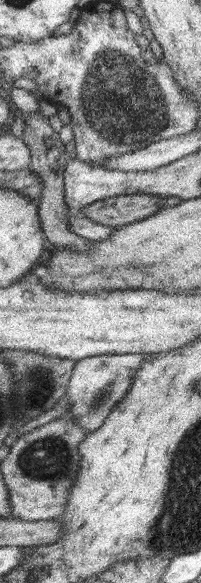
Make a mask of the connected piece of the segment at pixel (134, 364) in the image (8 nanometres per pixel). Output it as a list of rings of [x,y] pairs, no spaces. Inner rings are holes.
[[[141,353],[98,354],[96,357],[77,361],[66,394],[61,401],[63,404],[71,405],[69,413],[72,421],[82,427],[86,433],[93,433],[99,429],[107,419],[107,413],[111,413],[111,409],[115,409],[124,395],[127,395],[133,375],[147,361],[147,357],[149,355]]]

